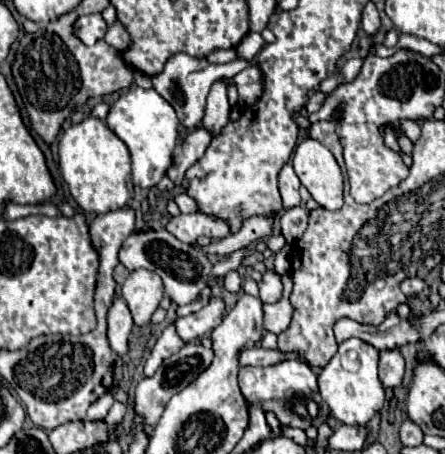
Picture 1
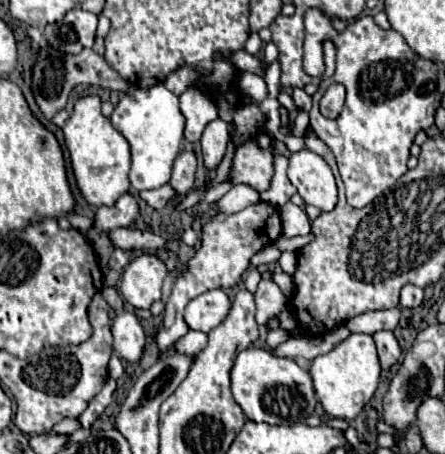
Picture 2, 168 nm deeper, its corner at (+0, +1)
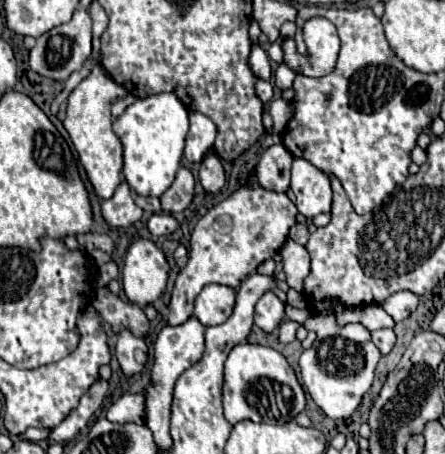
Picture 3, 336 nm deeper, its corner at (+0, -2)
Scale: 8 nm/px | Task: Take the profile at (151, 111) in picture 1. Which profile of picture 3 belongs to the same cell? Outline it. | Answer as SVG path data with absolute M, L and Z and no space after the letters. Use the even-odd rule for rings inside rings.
M161 92L155 96L147 96L147 98L137 98L113 122L113 132L119 136L119 140L123 144L123 158L125 158L123 176L133 192L137 192L141 196L161 196L173 184L175 172L181 166L183 144L185 144L185 136L187 136L187 128L189 128L187 114L189 114L187 108L181 104L181 100L173 92Z

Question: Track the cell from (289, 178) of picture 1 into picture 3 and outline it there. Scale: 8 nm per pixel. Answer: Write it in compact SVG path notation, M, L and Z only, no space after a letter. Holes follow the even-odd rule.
M279 144L279 146L269 146L255 172L257 172L257 182L261 188L271 190L271 192L287 192L289 190L289 170L291 170L291 152Z

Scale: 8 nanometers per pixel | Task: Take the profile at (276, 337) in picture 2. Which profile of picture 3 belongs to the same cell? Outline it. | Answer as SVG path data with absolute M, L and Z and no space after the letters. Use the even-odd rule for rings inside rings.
M287 320L287 322L281 326L279 342L281 342L281 344L289 344L289 342L293 342L293 340L295 340L295 330L297 330L297 328L299 328L299 324L297 324L297 322Z

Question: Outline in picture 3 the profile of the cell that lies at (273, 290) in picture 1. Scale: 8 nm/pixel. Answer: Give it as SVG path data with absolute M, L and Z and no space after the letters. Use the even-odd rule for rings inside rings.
M273 290L265 292L255 306L255 324L263 332L273 332L285 320L285 308Z

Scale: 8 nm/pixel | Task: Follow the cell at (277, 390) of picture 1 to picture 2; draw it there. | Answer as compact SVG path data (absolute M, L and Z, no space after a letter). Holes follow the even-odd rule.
M247 347L237 353L231 369L231 393L243 415L255 423L293 425L305 421L315 409L315 389L307 371L293 359L277 357L267 349Z

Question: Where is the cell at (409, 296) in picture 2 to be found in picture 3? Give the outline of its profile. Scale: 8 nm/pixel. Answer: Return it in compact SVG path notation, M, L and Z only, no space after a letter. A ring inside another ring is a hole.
M403 290L403 292L393 294L389 300L385 300L383 308L395 322L399 322L399 320L405 320L411 312L415 312L417 304L419 304L419 296Z

